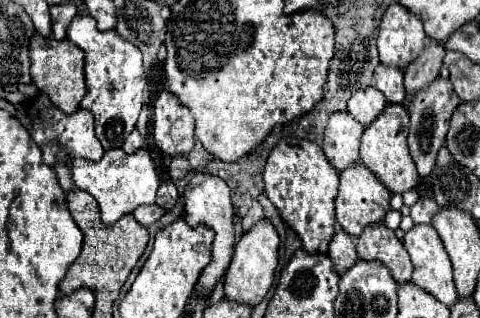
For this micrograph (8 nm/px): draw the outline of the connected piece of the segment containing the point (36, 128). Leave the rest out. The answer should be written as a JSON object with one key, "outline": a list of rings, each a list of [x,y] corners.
{"outline":[[[38,93],[38,97],[28,107],[28,113],[32,119],[32,127],[28,129],[28,133],[38,143],[38,147],[42,149],[46,165],[54,167],[56,163],[64,163],[70,169],[76,159],[98,161],[104,155],[104,149],[102,149],[98,137],[94,135],[94,117],[90,111],[78,109],[76,113],[66,115],[56,105],[50,103],[48,95]]]}

